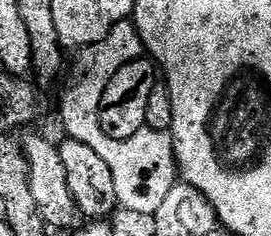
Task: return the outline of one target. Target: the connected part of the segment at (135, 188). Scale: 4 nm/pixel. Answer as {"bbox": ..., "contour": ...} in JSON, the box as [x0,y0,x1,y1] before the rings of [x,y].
{"bbox":[61,20,178,216],"contour":[[[132,20],[120,21],[103,40],[76,54],[77,62],[73,65],[73,82],[61,101],[61,125],[65,128],[64,136],[70,141],[85,143],[111,167],[111,176],[115,178],[115,195],[117,204],[127,212],[138,212],[139,215],[153,216],[155,211],[167,200],[174,182],[144,181],[141,177],[173,177],[178,176],[177,156],[173,151],[173,139],[169,135],[138,135],[131,139],[111,139],[103,135],[103,127],[99,123],[99,111],[103,91],[107,91],[107,83],[115,75],[119,67],[132,61],[142,60],[145,45],[141,42],[137,28]]]}

